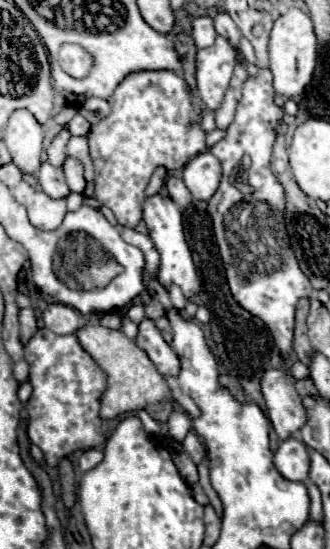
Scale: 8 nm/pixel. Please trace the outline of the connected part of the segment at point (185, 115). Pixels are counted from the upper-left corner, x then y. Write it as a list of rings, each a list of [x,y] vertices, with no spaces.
[[[141,70],[141,72],[133,72],[129,74],[113,92],[113,96],[107,100],[111,104],[111,114],[107,118],[103,118],[101,122],[93,124],[91,126],[91,132],[87,136],[89,140],[89,150],[91,150],[91,160],[93,160],[93,166],[95,166],[95,194],[93,198],[97,198],[103,206],[107,206],[115,218],[117,218],[117,224],[121,226],[127,226],[127,228],[137,228],[137,224],[141,222],[141,206],[143,206],[143,200],[145,200],[145,188],[149,184],[149,178],[153,174],[153,170],[157,166],[165,166],[167,170],[181,170],[193,156],[205,152],[205,132],[199,128],[199,102],[197,98],[189,92],[189,86],[185,84],[185,80],[181,76],[177,76],[173,70]]]

